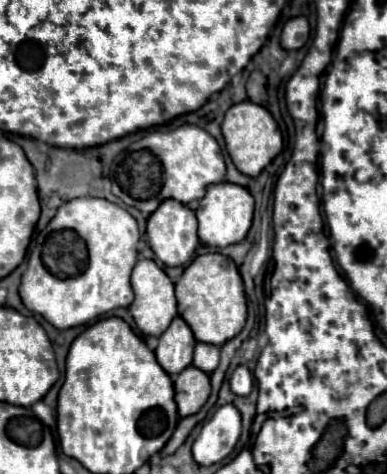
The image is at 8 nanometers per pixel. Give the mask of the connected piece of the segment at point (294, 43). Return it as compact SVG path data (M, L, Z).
M294 17L290 19L282 29L282 47L286 51L300 49L310 37L310 25L306 17Z

